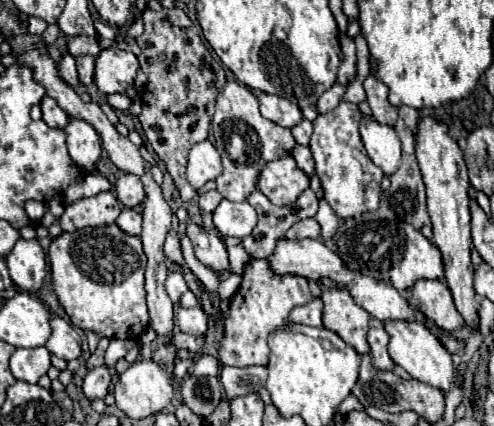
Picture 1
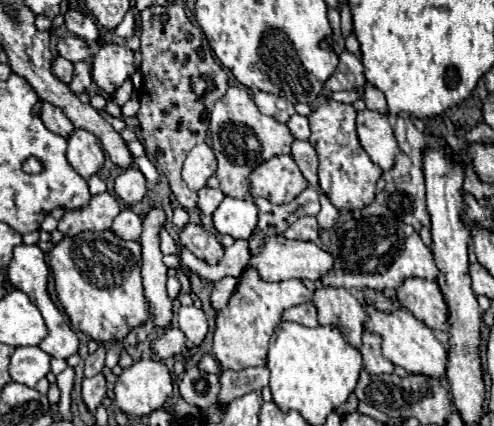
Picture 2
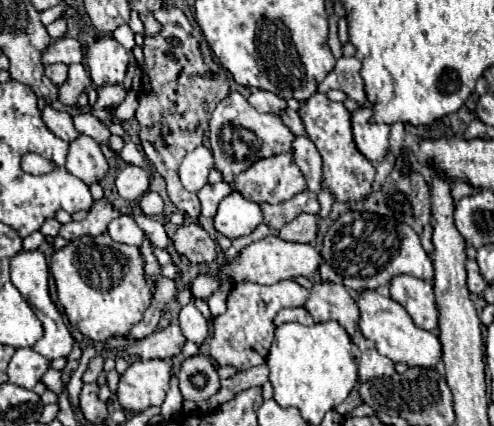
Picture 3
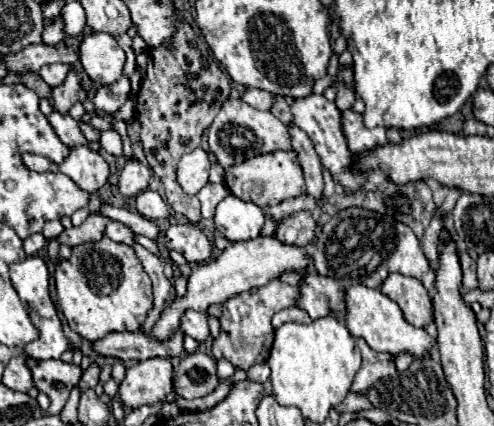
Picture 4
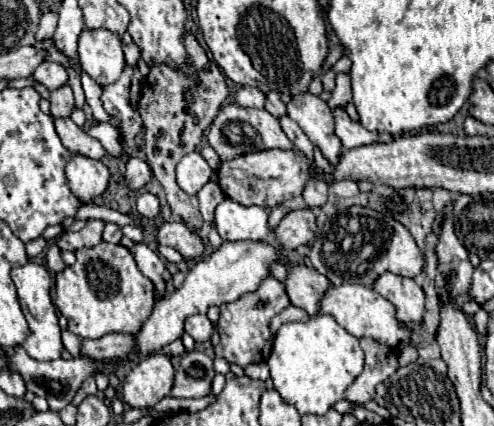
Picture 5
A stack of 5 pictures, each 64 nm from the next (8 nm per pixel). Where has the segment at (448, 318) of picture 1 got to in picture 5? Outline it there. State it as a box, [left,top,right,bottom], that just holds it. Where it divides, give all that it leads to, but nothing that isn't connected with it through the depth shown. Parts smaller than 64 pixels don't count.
[372,272,426,322]

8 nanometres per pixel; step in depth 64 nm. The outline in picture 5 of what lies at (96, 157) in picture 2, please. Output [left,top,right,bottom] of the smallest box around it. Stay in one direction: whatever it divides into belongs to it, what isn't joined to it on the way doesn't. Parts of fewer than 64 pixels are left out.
[64,154,108,204]

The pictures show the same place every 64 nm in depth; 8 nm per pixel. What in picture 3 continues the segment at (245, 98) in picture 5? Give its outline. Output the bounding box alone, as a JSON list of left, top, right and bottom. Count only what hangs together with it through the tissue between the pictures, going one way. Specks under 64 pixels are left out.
[248,88,288,116]

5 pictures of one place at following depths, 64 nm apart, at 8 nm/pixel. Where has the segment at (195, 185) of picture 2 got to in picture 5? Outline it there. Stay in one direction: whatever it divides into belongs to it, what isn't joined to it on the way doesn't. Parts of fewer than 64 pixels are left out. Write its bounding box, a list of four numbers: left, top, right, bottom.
[176,152,212,194]

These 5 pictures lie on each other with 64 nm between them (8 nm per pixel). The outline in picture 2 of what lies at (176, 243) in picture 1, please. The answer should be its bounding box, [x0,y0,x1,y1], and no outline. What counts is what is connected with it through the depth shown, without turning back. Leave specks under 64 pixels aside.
[160,230,178,254]

